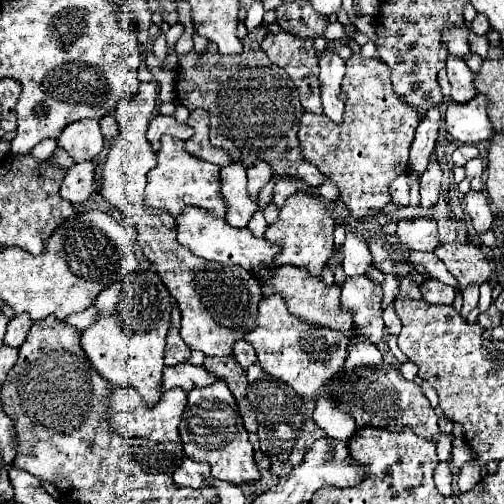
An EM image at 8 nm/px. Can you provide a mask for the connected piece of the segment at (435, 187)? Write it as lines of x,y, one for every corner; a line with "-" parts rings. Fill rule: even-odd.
431,160
427,170
421,176
421,206
433,208
441,192
441,166
437,160

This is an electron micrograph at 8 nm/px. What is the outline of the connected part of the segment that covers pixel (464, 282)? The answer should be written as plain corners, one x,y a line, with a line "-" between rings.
459,242
441,244
437,246
435,256
443,260
447,270
457,278
459,290
465,290
469,286
481,286
491,276
491,268
479,246

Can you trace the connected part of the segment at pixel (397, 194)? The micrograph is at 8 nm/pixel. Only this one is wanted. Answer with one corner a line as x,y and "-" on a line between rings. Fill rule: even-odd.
407,172
393,180
391,196
393,196
395,204
401,204
401,206
409,204
409,176
407,176

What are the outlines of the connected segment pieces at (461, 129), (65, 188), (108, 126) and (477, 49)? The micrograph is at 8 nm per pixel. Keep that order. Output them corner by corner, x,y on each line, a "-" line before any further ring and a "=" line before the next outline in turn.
477,94
465,104
451,100
445,116
447,132
463,144
479,144
489,140
493,136
493,128
487,110
489,98
483,94
=
93,162
73,164
67,170
67,174
65,174
63,182
61,182
59,194
65,200
69,200
71,204
81,204
93,192
93,178
95,178
95,166
93,166
=
113,114
105,116
105,118
99,120
99,122
101,122
101,132
103,132
105,138
115,138
115,136
117,136
117,120
115,120
=
469,32
469,44
471,44
471,52
473,54
479,54
481,58
487,56
487,50
489,50
487,36
477,36
475,32

